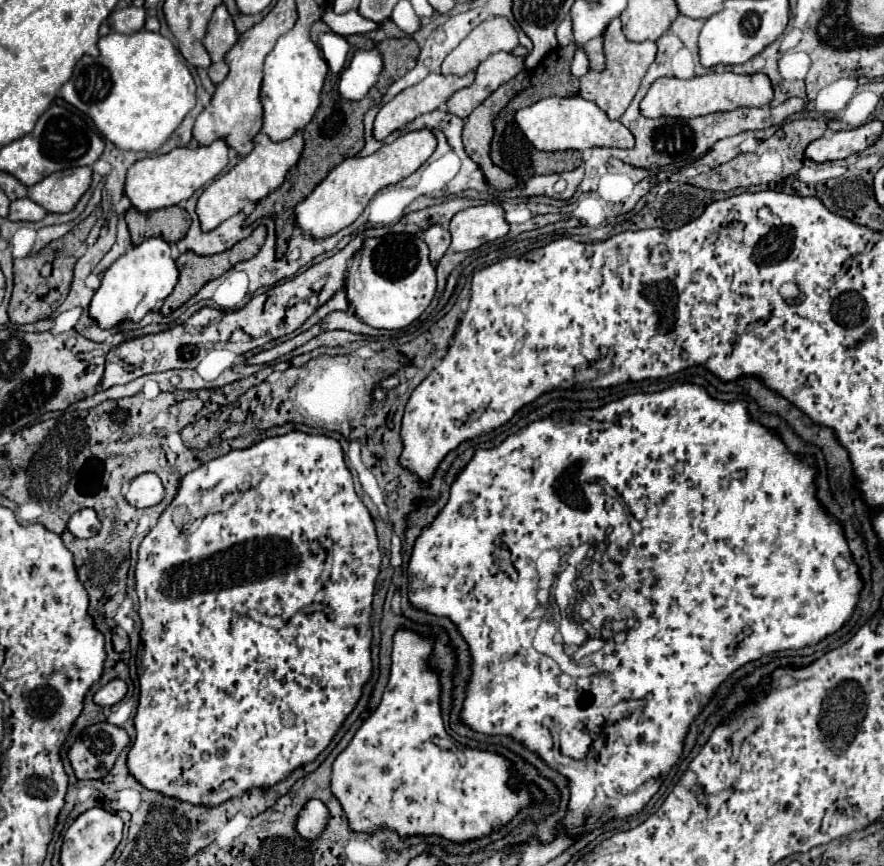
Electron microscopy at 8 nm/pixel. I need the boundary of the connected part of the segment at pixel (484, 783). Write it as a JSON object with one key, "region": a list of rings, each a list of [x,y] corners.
{"region":[[[399,628],[393,634],[389,684],[383,692],[383,700],[357,730],[349,746],[333,762],[331,792],[341,802],[353,832],[373,834],[377,830],[389,828],[401,838],[435,834],[451,842],[469,842],[485,838],[493,830],[503,828],[523,808],[537,802],[547,802],[545,792],[533,782],[527,782],[523,788],[507,784],[517,776],[517,770],[503,754],[479,748],[445,750],[433,742],[433,738],[449,736],[441,718],[439,672],[429,666],[433,646],[435,636],[423,636],[415,630]]]}

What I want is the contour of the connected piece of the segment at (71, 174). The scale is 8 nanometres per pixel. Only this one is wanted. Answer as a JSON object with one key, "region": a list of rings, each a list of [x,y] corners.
{"region":[[[67,168],[53,172],[29,188],[29,198],[47,212],[71,212],[91,186],[91,168]]]}

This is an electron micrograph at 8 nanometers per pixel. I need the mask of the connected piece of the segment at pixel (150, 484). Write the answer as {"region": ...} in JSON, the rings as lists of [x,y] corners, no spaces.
{"region":[[[145,472],[145,474],[139,474],[137,478],[133,478],[129,482],[125,498],[131,506],[147,508],[147,506],[161,502],[163,494],[165,494],[165,490],[163,490],[159,476],[153,474],[153,472]]]}

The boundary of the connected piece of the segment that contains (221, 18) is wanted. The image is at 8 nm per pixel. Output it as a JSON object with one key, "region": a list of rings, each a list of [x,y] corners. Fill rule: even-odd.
{"region":[[[225,4],[217,6],[209,26],[207,26],[207,34],[203,38],[203,46],[207,48],[209,56],[211,56],[211,70],[209,70],[209,78],[213,84],[219,84],[225,76],[227,76],[227,68],[225,68],[225,54],[231,50],[231,46],[237,42],[239,34],[235,30],[233,18],[227,12]]]}

